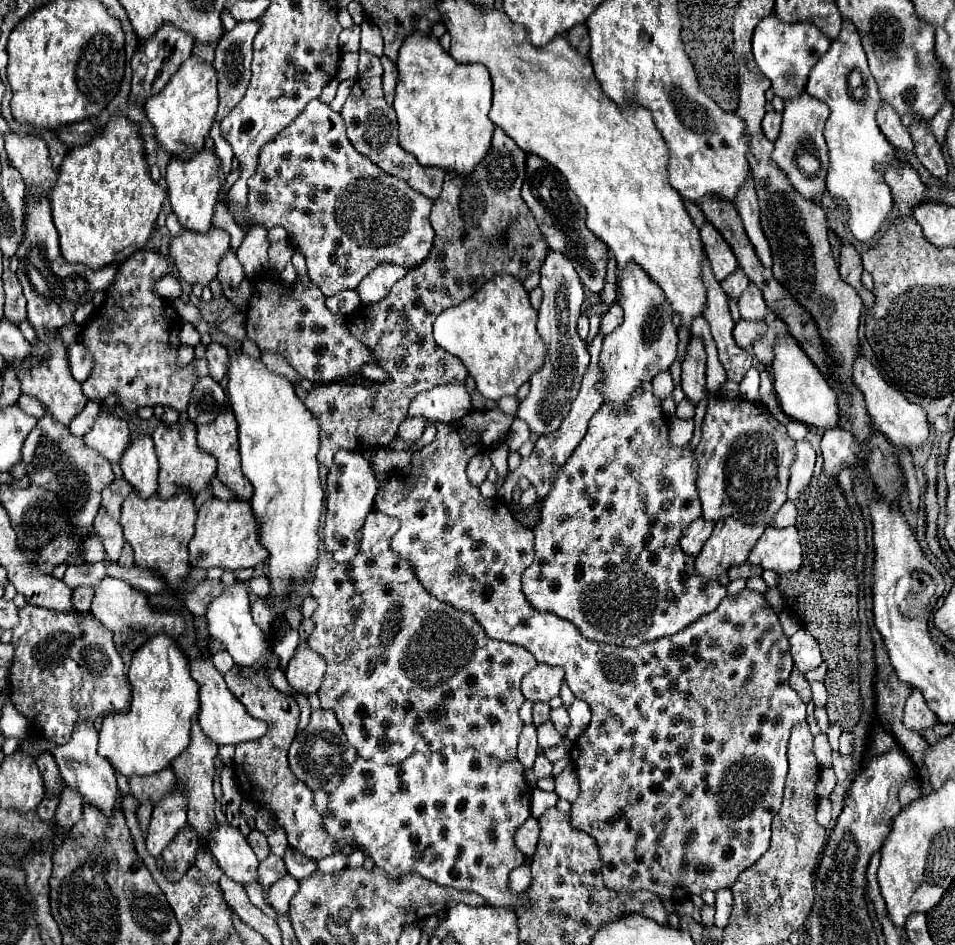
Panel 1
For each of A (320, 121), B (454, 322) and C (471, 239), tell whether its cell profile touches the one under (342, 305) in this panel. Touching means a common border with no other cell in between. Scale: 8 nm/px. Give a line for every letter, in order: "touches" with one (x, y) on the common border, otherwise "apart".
A: touches (341, 290)
B: apart
C: touches (354, 310)

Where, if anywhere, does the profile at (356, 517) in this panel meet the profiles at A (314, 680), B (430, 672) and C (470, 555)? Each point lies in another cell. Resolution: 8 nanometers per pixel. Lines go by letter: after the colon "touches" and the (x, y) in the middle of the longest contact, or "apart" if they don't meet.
A: apart
B: touches (344, 561)
C: touches (374, 499)

